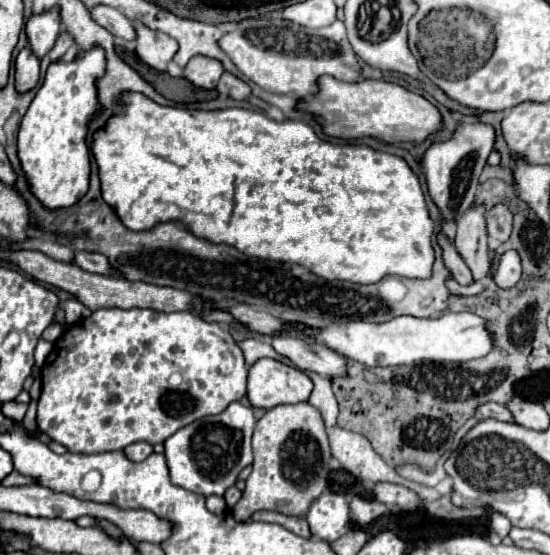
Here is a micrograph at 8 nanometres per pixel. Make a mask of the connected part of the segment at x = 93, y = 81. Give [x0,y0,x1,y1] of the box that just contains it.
[19,45,105,209]

